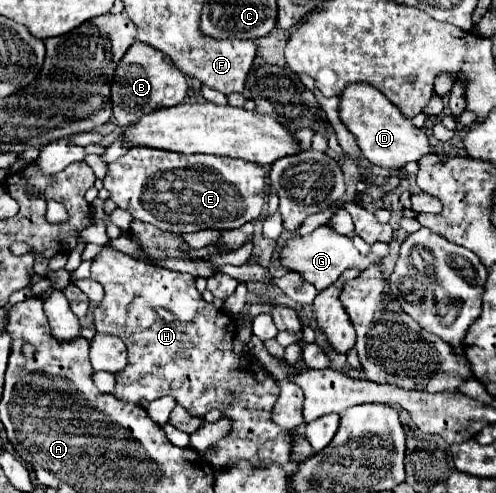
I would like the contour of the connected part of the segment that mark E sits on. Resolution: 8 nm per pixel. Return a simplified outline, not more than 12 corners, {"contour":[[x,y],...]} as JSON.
{"contour":[[129,148],[109,164],[117,208],[163,232],[261,216],[267,170]]}

